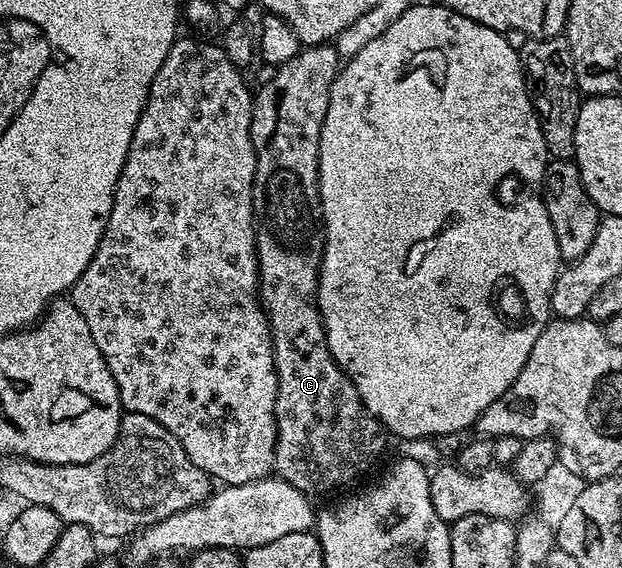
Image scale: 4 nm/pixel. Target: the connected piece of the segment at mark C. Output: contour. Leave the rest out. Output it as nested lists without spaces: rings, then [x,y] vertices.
[[[332,44],[323,46],[304,46],[297,52],[295,57],[277,67],[277,75],[270,84],[259,87],[252,99],[252,123],[250,124],[250,136],[252,147],[256,153],[256,179],[252,185],[252,213],[256,227],[256,263],[260,273],[260,304],[264,307],[264,313],[268,316],[268,327],[272,330],[272,351],[274,352],[274,364],[276,365],[276,379],[278,380],[278,392],[276,393],[276,464],[275,473],[286,484],[298,488],[303,494],[315,496],[315,494],[328,494],[339,486],[348,486],[359,474],[364,474],[380,458],[384,450],[384,438],[386,431],[384,425],[364,407],[363,400],[358,396],[354,384],[346,376],[346,372],[340,370],[340,366],[334,360],[334,356],[328,347],[326,332],[324,331],[324,317],[320,315],[320,309],[316,303],[316,289],[320,279],[320,259],[324,257],[324,231],[320,216],[320,137],[322,136],[322,124],[326,120],[326,112],[330,104],[330,92],[336,79],[336,75],[342,65],[342,59],[336,53],[336,47]]]

